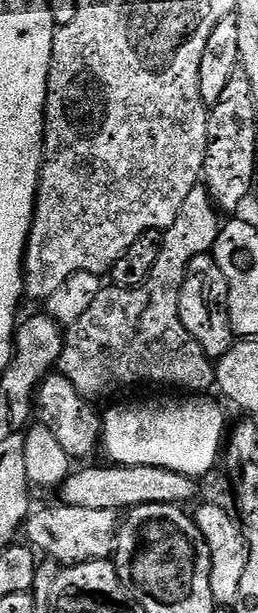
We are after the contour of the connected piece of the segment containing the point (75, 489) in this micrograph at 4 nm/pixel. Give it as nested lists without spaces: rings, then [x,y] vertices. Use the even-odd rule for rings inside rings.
[[[153,464],[136,466],[87,466],[84,470],[72,469],[71,475],[58,487],[62,505],[73,508],[94,508],[100,512],[113,510],[126,512],[141,504],[173,504],[183,506],[199,494],[200,479],[191,478],[188,474],[175,472],[169,468],[157,468]]]

